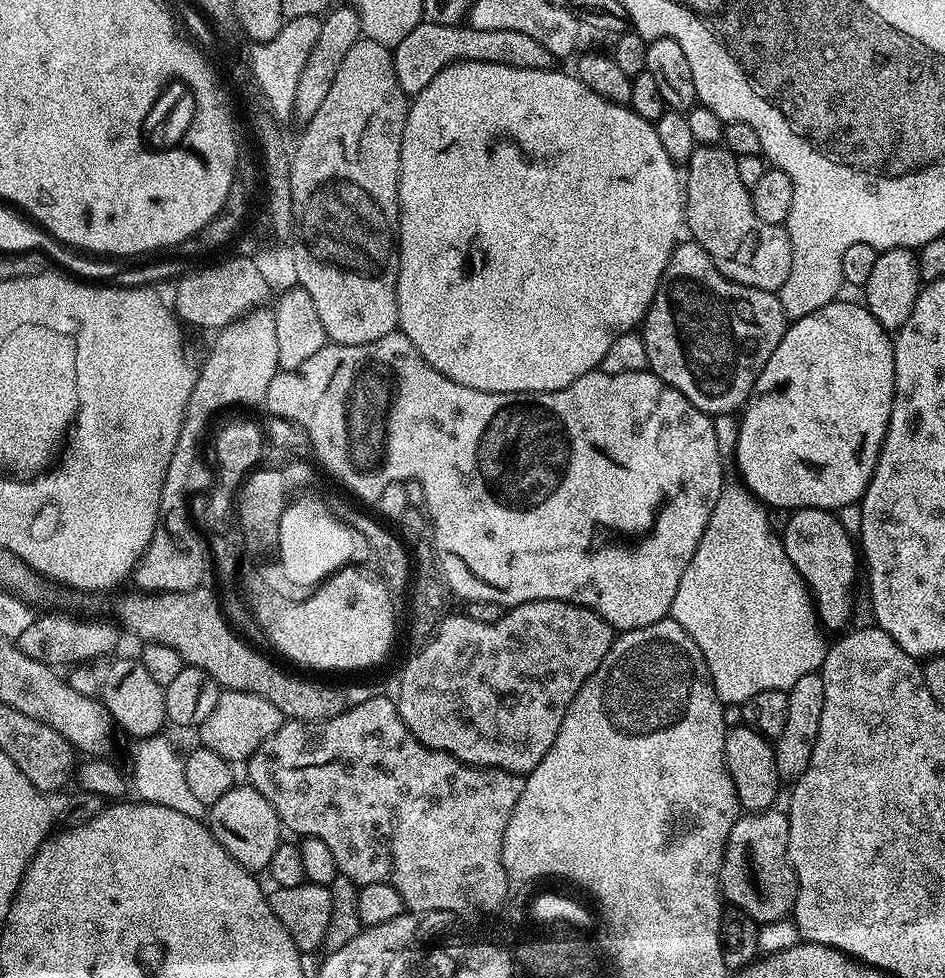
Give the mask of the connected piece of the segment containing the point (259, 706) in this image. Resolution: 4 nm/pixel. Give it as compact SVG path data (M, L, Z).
M224 690L221 691L218 702L214 702L214 710L210 710L210 714L206 714L206 718L200 723L199 743L214 750L214 754L218 754L223 760L246 762L256 753L258 746L262 746L262 742L266 742L266 738L270 738L270 734L277 732L284 723L286 718L282 710L274 706L274 702L266 702L266 698L258 694Z

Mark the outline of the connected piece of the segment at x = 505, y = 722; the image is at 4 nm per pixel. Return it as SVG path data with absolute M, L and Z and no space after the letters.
M535 600L509 607L504 616L498 618L498 622L493 624L474 622L474 618L470 618L467 614L460 614L460 616L449 614L445 616L444 621L436 629L431 639L425 643L429 644L417 656L409 658L408 665L405 666L404 673L400 676L400 693L395 693L394 696L396 709L412 733L430 748L437 748L440 752L449 752L464 764L502 768L507 772L527 774L535 770L538 762L542 762L546 750L552 745L556 731L560 729L560 723L568 709L568 703L571 702L587 676L602 662L602 658L608 653L613 639L613 628L601 616L594 614L588 608L561 600Z

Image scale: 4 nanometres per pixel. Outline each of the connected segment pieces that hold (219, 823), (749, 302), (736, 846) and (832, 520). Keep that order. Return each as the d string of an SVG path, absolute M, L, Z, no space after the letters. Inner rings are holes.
M234 786L218 802L210 805L210 811L206 817L206 823L212 829L214 838L225 848L243 868L253 874L265 871L274 858L274 850L282 842L282 825L276 816L274 806L258 794L258 790L251 786Z
M677 243L670 254L656 284L656 292L651 293L652 301L642 321L648 368L694 402L698 410L709 414L732 414L747 401L752 387L758 382L758 374L762 374L766 362L770 362L770 354L774 354L778 342L782 342L786 327L784 307L775 292L727 280L716 269L714 262L710 262L702 246L687 243Z
M773 806L762 812L741 815L724 848L724 861L720 867L723 899L733 907L743 909L761 926L787 917L796 907L796 895L800 889L788 857L788 818L778 809Z
M826 508L795 509L782 539L790 562L794 562L800 576L812 589L827 625L829 622L832 627L843 629L852 610L851 584L856 574L856 554L837 513Z

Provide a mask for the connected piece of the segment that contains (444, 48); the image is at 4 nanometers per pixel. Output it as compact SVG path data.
M423 23L416 26L404 39L404 54L398 52L393 55L399 85L408 96L415 96L422 91L426 81L432 80L434 74L440 72L445 64L451 64L455 60L478 60L522 70L555 69L558 64L557 56L550 54L550 50L546 50L542 42L537 42L530 38L530 34L522 34L518 30L482 30L471 26L438 24L434 28L436 44L432 40L424 44L425 30Z

